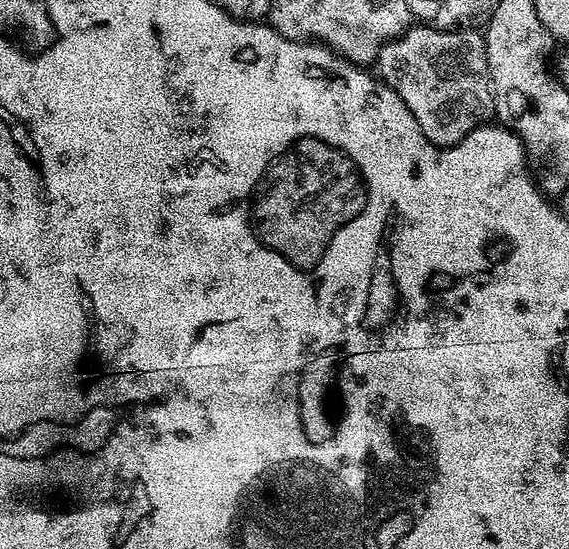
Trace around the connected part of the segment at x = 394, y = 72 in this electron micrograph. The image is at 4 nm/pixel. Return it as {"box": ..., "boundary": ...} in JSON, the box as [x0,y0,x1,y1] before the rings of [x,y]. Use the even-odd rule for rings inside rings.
{"box":[378,26,495,144],"boundary":[[[412,26],[402,36],[388,40],[379,52],[378,75],[409,106],[409,114],[421,126],[421,134],[434,144],[461,143],[474,128],[488,123],[495,111],[487,42],[482,31],[475,31],[479,30]]]}

